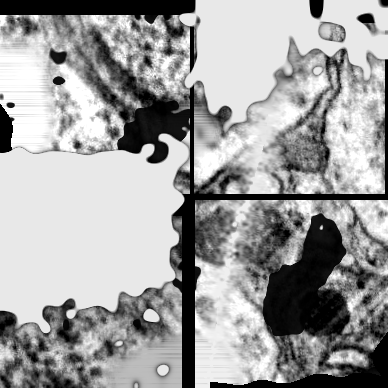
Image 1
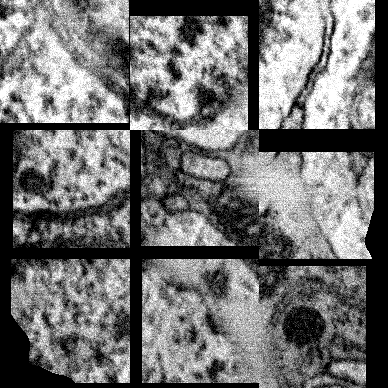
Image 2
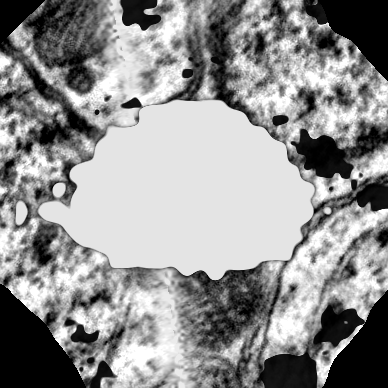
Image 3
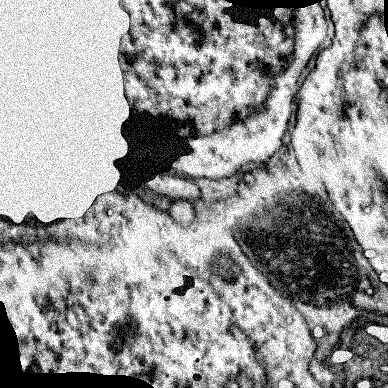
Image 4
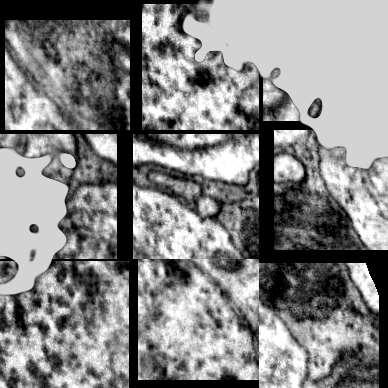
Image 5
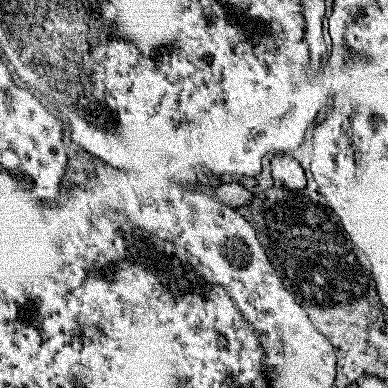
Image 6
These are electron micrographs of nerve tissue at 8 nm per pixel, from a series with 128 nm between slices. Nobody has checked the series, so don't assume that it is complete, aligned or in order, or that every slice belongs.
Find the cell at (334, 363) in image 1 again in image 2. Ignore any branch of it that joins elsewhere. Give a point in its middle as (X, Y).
(360, 373)

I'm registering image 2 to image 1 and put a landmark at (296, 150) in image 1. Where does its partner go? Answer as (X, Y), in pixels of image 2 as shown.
(284, 158)

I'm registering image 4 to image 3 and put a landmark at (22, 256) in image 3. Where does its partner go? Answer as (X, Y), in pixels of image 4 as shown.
(121, 350)

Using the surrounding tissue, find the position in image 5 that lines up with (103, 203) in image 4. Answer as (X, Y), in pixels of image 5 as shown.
(101, 202)

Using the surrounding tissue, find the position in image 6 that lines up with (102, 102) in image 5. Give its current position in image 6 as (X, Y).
(86, 87)

